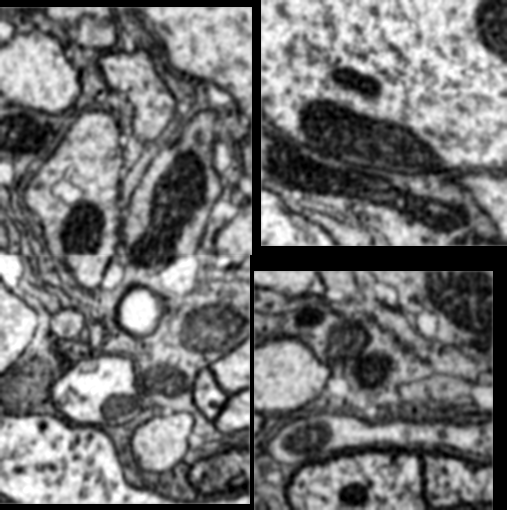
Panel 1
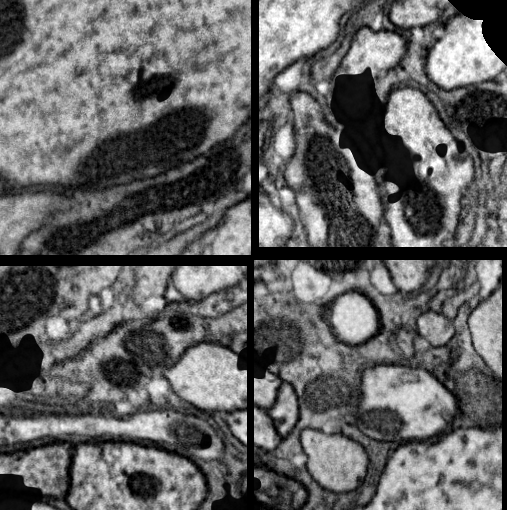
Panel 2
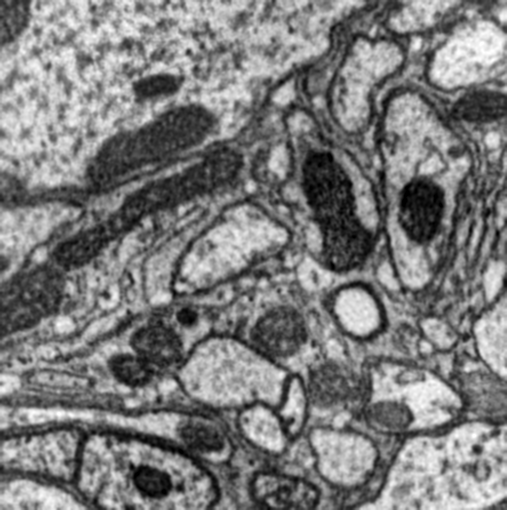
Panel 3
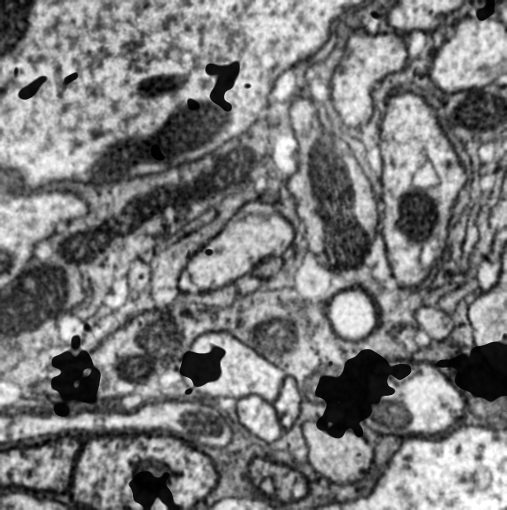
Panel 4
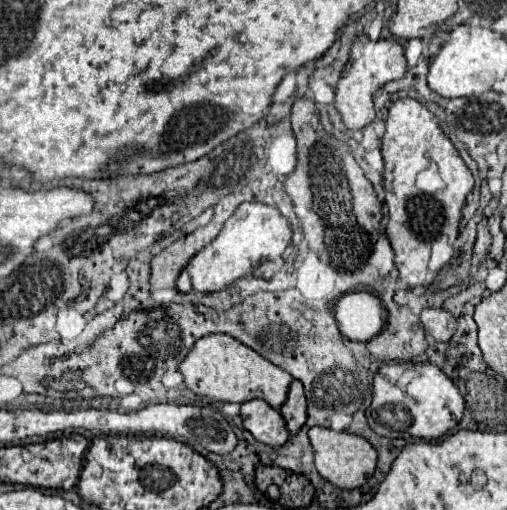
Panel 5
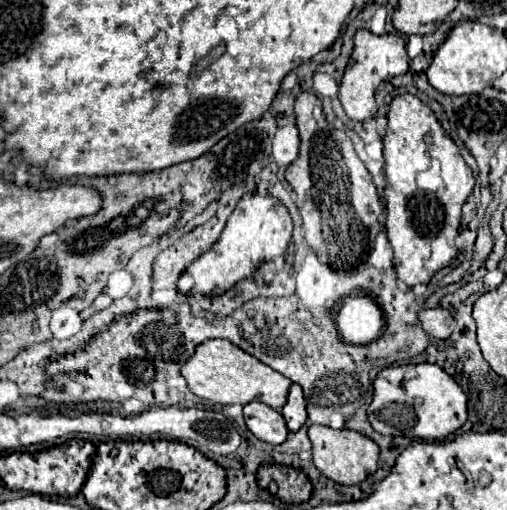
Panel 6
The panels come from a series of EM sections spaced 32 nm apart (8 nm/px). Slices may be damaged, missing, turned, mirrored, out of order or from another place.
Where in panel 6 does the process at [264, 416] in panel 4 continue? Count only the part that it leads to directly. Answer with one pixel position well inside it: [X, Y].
[267, 424]

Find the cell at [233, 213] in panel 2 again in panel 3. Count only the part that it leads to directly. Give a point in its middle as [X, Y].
[248, 235]

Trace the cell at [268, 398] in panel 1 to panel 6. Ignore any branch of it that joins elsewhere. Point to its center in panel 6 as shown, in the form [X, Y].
[221, 372]

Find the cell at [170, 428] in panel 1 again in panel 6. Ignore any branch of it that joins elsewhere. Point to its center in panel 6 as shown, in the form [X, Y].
[345, 456]

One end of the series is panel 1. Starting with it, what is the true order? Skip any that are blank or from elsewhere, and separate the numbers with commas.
1, 2, 3, 4, 5, 6

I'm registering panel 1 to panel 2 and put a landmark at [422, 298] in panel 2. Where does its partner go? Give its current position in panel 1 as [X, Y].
[76, 294]

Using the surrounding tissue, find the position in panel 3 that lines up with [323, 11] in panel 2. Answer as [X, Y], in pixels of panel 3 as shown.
[315, 23]

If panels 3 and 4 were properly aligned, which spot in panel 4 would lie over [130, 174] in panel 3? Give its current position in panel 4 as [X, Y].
[134, 175]

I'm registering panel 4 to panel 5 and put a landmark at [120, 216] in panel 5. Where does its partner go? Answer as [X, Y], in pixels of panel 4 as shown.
[122, 218]

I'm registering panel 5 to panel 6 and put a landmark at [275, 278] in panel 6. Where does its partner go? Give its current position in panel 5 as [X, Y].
[276, 275]

